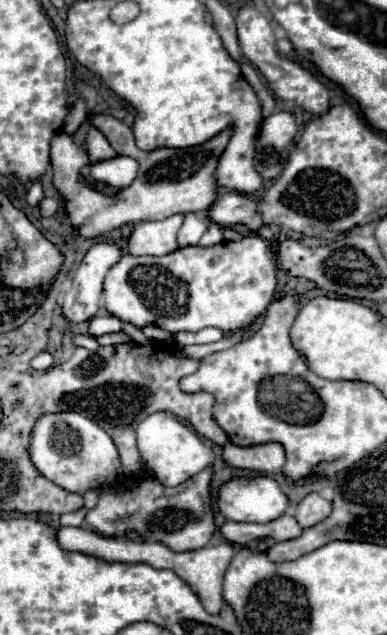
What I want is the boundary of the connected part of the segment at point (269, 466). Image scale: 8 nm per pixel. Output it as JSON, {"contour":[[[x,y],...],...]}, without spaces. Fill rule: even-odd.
{"contour":[[[228,442],[224,446],[224,460],[234,468],[258,470],[266,474],[276,474],[284,466],[284,448],[280,444],[260,444],[250,448],[240,448]],[[282,460],[282,464],[280,464]]]}

